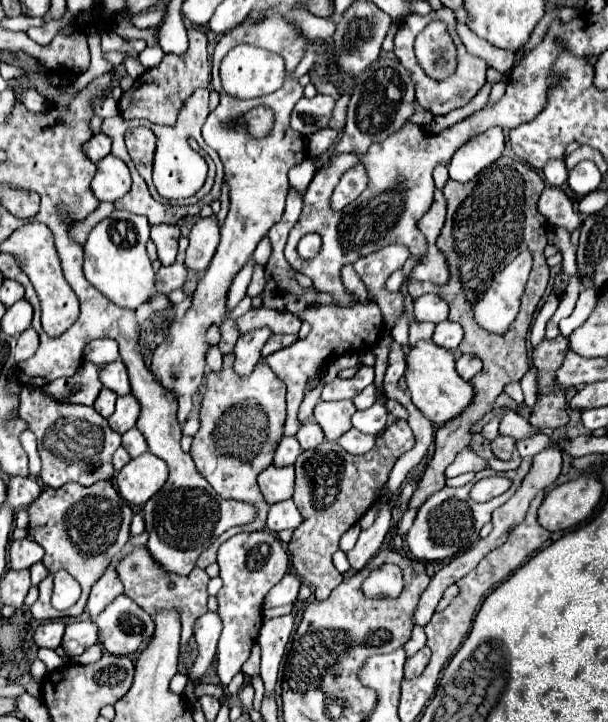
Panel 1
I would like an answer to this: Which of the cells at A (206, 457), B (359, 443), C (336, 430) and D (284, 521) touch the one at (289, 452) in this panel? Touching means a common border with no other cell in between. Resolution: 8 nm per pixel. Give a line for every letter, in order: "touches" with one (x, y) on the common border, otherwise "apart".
A: touches (275, 449)
B: apart
C: apart
D: apart

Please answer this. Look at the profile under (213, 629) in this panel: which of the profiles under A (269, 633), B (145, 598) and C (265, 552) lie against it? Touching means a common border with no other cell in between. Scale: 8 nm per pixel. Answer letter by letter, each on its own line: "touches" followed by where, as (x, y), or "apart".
A: apart
B: touches (196, 622)
C: touches (220, 632)

